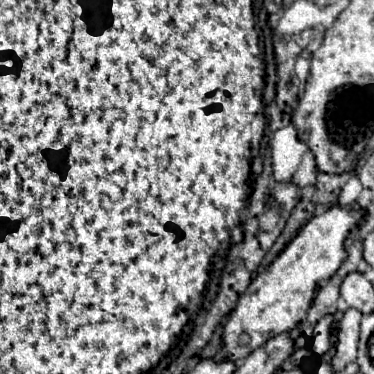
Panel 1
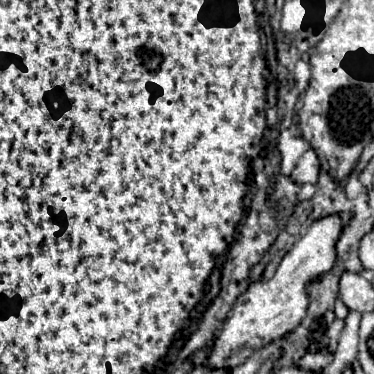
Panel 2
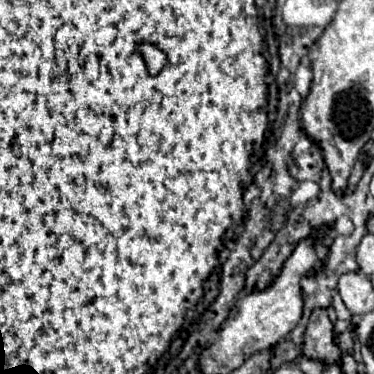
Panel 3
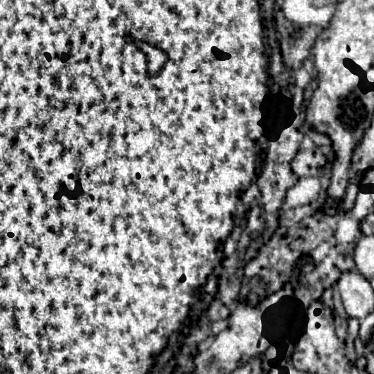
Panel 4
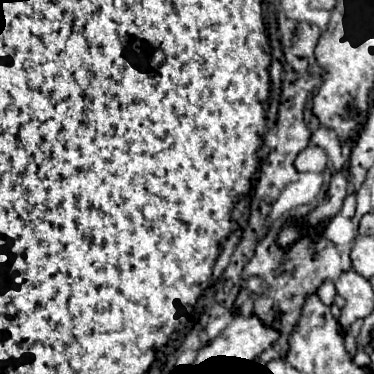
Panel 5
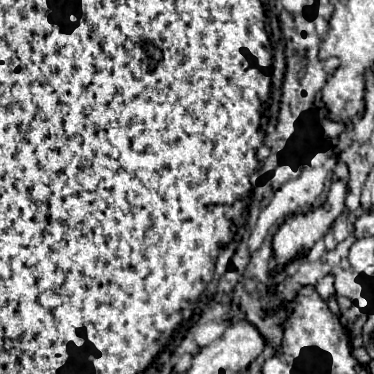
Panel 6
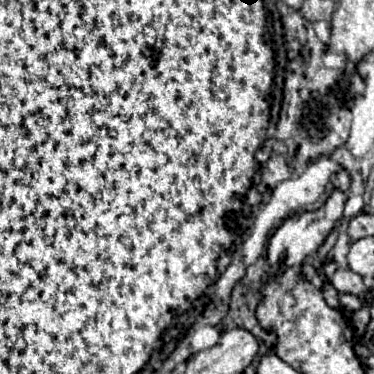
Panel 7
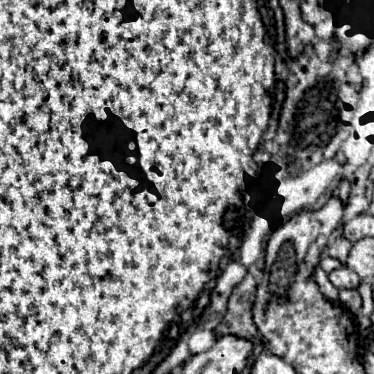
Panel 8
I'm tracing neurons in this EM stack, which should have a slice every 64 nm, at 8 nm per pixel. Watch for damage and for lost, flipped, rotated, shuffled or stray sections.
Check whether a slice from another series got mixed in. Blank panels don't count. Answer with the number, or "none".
none

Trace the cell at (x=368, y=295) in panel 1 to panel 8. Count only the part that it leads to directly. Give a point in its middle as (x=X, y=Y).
(x=343, y=279)

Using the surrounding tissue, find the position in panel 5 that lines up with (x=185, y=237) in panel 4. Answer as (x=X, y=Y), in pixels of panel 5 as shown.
(x=185, y=237)

